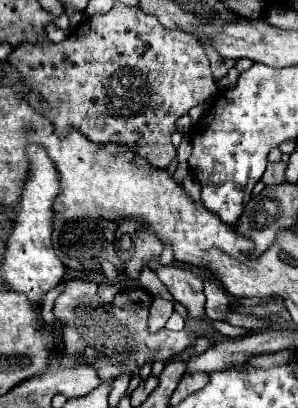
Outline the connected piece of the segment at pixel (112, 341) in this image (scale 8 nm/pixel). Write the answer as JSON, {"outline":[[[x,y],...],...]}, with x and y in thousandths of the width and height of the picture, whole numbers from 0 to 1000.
{"outline":[[[235,686],[215,716],[188,730],[181,779],[201,789],[215,824],[208,897],[302,897],[322,907],[342,941],[369,941],[409,917],[430,917],[443,926],[490,887],[564,887],[638,853],[644,819],[631,809],[497,809],[497,760],[510,745],[510,721],[497,711],[423,706],[423,716],[389,721],[389,735],[376,745],[329,745],[322,711],[329,696],[315,691]]]}

